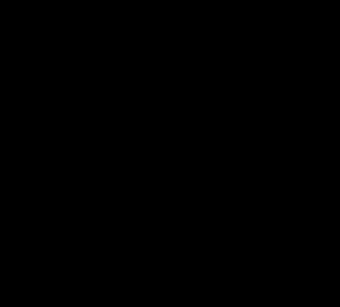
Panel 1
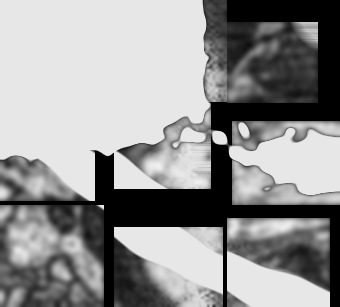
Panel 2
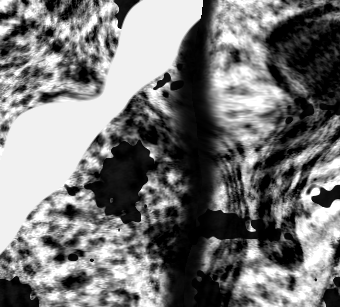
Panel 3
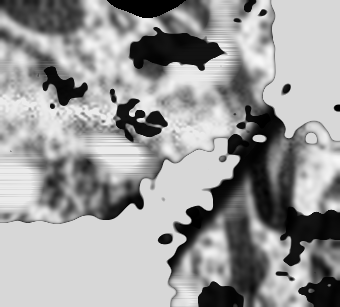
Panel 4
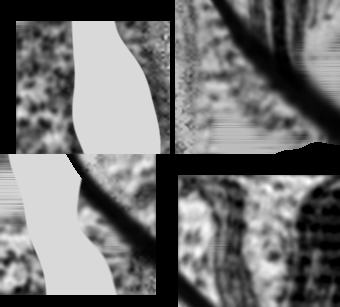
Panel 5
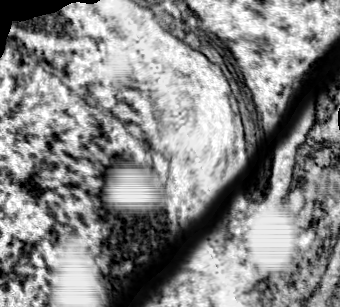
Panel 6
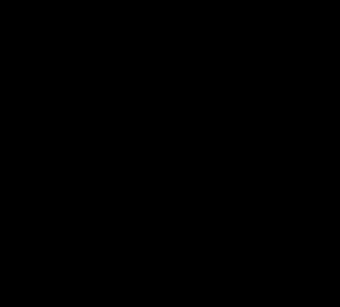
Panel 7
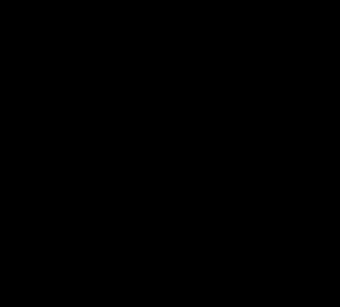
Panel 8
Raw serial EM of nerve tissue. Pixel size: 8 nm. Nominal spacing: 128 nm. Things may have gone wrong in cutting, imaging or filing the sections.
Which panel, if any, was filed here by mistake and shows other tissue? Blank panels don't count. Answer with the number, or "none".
2

